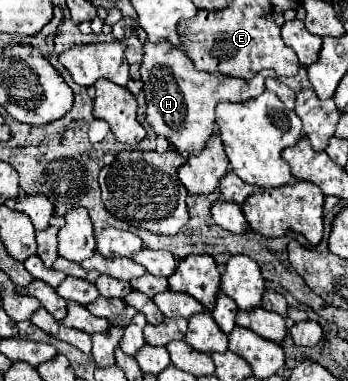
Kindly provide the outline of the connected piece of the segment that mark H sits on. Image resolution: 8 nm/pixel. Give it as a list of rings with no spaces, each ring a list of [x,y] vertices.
[[[168,42],[144,44],[144,60],[142,60],[142,82],[144,94],[148,102],[146,120],[154,128],[158,136],[170,140],[176,152],[180,154],[200,154],[208,142],[208,138],[216,132],[214,108],[218,102],[248,102],[262,94],[264,78],[268,72],[256,74],[254,80],[240,80],[240,78],[226,78],[222,74],[200,72],[192,64],[192,60],[182,52],[174,50]]]

